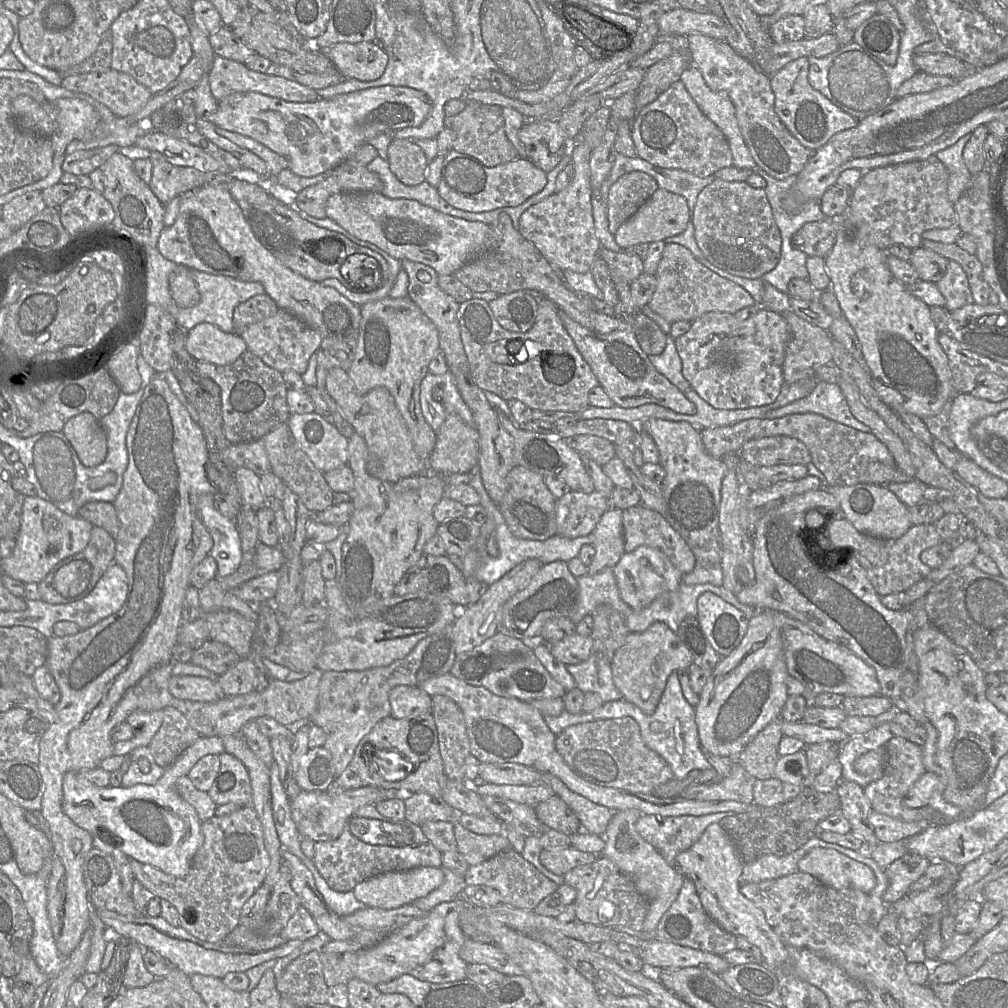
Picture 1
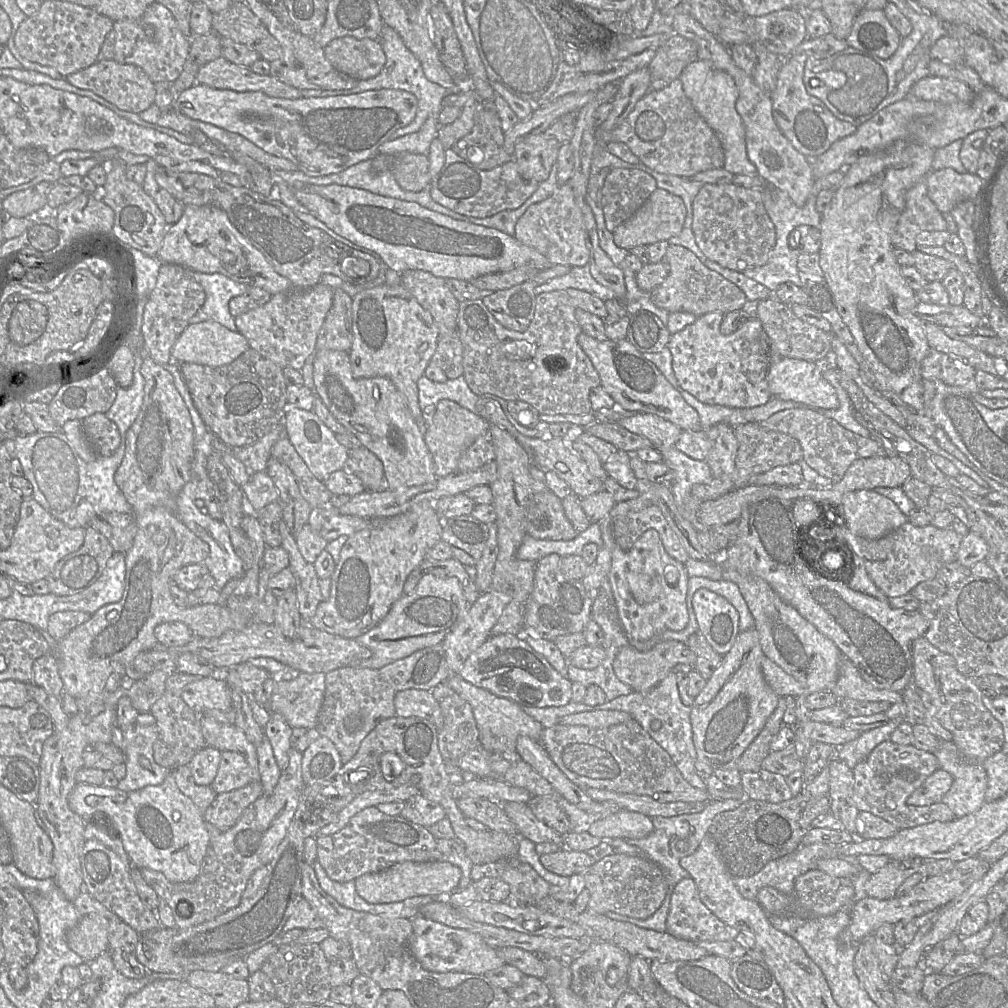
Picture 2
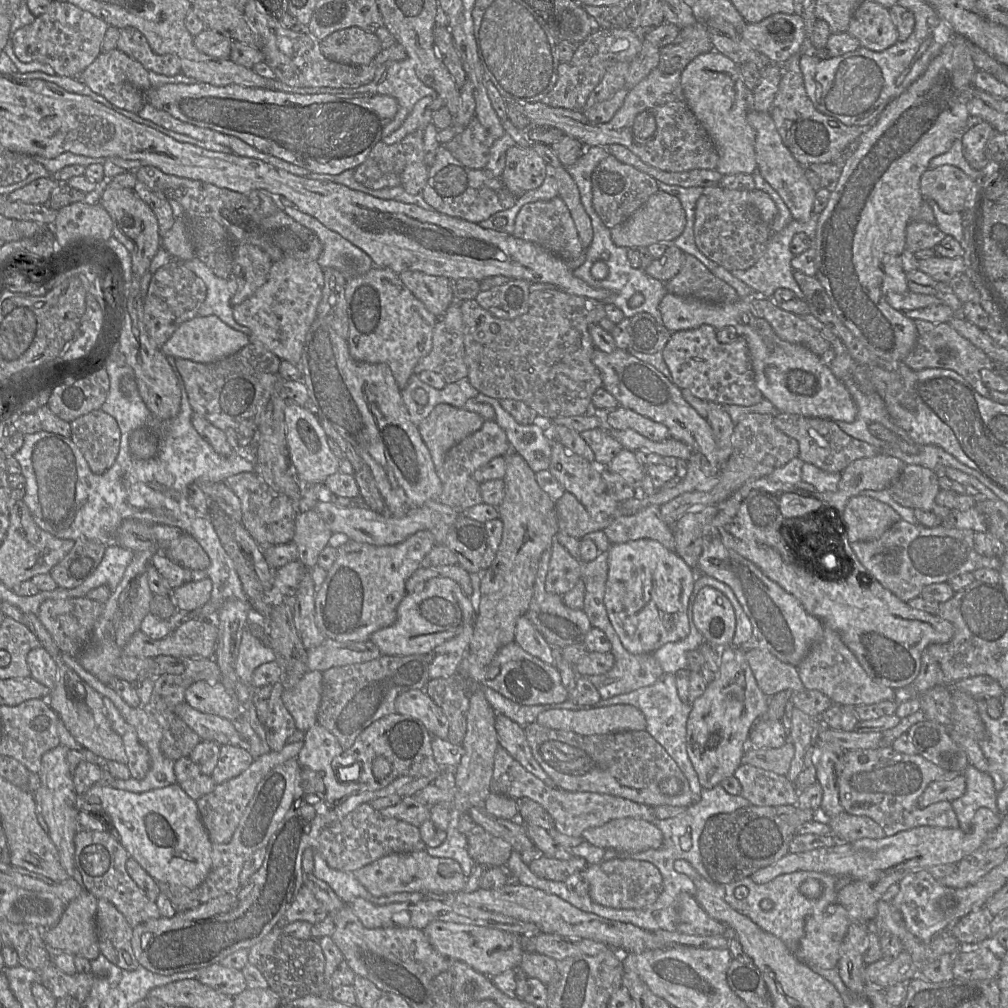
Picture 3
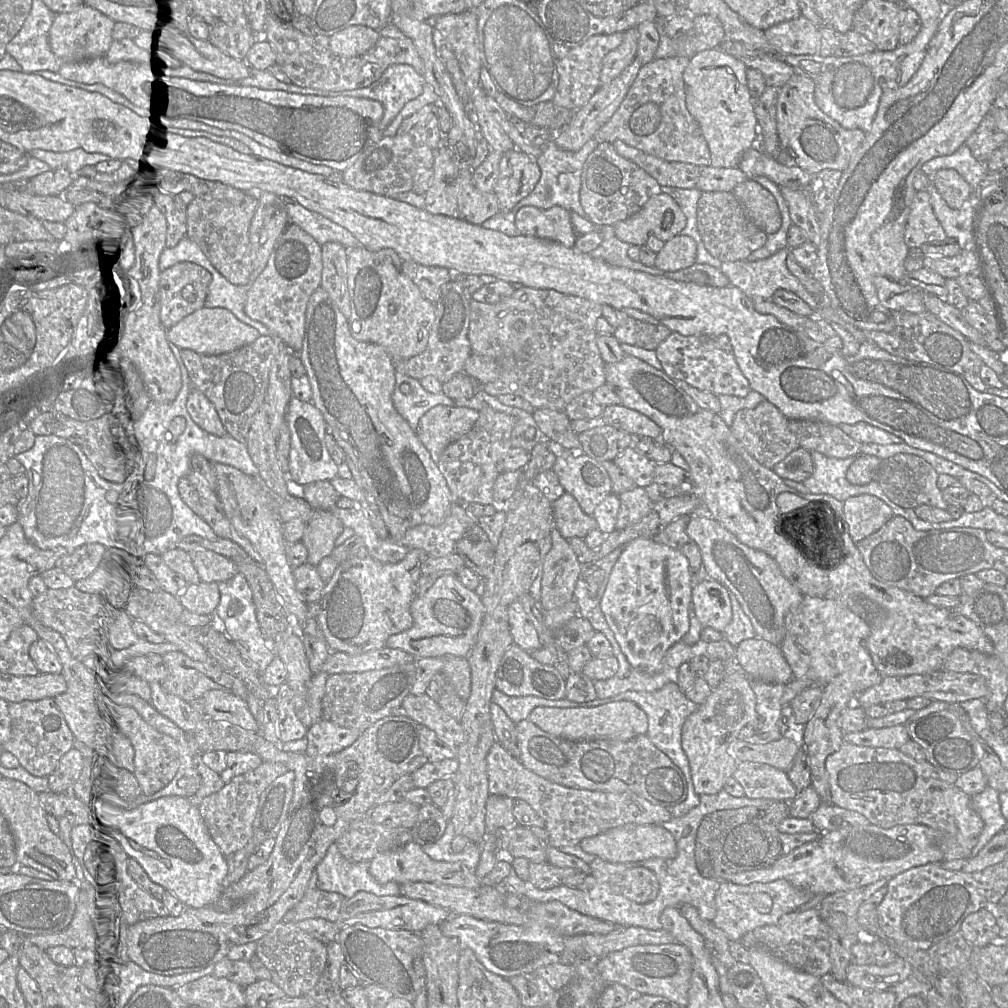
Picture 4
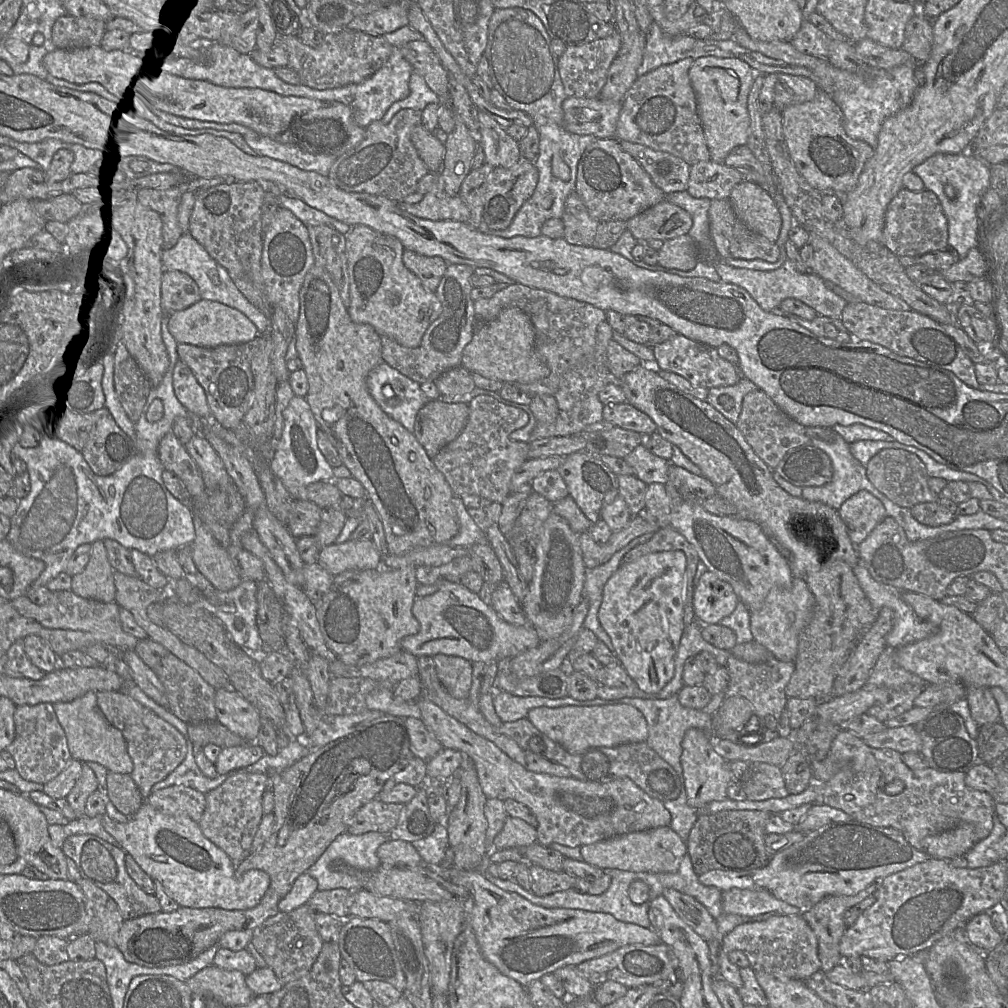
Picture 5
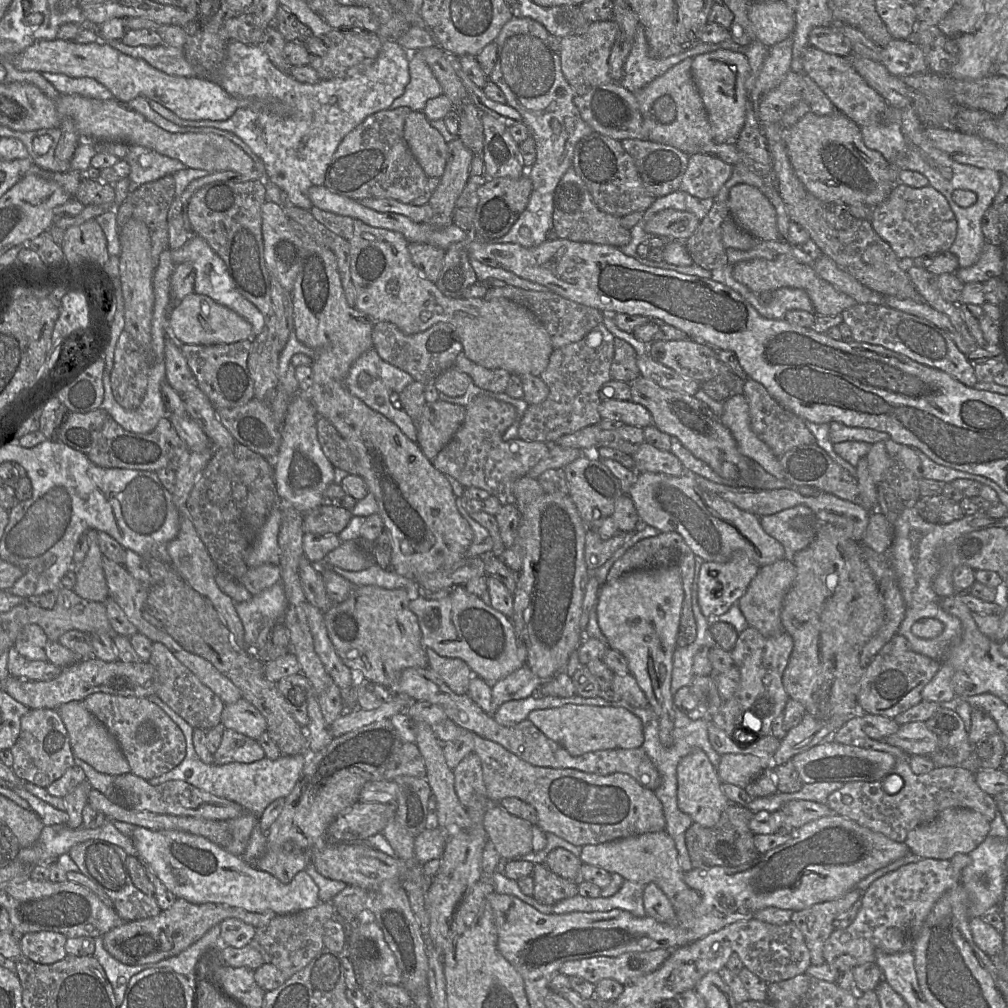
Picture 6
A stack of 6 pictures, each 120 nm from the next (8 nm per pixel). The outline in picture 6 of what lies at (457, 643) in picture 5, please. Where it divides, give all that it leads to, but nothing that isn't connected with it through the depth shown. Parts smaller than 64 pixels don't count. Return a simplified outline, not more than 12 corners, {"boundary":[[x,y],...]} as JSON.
{"boundary":[[456,586],[411,595],[421,644],[496,682],[525,665],[511,619]]}

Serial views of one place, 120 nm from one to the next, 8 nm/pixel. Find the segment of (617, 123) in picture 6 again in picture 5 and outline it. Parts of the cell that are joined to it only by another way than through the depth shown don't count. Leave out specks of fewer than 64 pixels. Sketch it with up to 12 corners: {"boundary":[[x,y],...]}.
{"boundary":[[567,97],[563,127],[614,138],[622,102]]}

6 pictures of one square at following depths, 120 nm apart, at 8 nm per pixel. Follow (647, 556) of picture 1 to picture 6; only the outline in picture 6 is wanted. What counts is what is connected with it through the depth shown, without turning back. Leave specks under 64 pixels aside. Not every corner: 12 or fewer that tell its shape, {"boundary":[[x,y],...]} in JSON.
{"boundary":[[675,569],[605,582],[608,647],[674,742],[670,686],[684,588]]}

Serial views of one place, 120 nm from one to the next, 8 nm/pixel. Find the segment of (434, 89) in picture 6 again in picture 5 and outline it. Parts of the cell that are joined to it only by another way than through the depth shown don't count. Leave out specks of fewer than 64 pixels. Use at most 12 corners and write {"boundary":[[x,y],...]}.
{"boundary":[[416,71],[411,74],[408,97],[395,102],[381,119],[389,123],[402,109],[422,111],[443,102]]}

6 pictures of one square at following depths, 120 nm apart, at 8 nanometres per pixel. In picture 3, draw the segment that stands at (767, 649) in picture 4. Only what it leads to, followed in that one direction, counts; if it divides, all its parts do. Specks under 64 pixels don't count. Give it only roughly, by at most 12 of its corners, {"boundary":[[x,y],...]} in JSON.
{"boundary":[[760,648],[745,654],[767,696],[804,689],[796,666]]}

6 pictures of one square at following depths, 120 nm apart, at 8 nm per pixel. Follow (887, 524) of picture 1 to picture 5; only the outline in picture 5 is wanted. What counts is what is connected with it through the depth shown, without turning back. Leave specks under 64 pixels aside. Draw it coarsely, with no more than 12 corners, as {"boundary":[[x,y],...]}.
{"boundary":[[866,490],[848,498],[838,513],[856,546],[887,517]]}

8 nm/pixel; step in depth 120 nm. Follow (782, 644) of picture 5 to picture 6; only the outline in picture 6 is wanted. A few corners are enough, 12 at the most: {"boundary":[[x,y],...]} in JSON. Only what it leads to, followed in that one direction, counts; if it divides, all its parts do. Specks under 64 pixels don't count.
{"boundary":[[760,567],[737,602],[750,627],[767,637],[785,632],[784,598],[796,567]]}

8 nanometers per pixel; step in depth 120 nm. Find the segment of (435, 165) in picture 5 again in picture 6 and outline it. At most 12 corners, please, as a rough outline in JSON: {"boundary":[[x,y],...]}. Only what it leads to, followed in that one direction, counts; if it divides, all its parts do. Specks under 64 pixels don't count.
{"boundary":[[411,111],[404,139],[428,177],[440,179],[447,143],[423,111]]}

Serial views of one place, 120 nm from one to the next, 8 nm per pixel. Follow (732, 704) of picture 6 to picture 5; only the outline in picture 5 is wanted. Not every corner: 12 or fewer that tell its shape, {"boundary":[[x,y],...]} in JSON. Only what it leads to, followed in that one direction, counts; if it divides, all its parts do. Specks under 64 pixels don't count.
{"boundary":[[731,654],[725,698],[742,696],[761,732],[724,732],[734,743],[770,741],[787,704],[794,662],[749,663]]}

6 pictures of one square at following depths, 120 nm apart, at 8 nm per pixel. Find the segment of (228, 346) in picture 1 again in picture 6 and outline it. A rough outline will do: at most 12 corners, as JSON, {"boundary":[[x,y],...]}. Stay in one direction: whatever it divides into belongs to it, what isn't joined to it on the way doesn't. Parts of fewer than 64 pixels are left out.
{"boundary":[[195,292],[173,301],[169,325],[183,344],[255,337],[245,318]]}

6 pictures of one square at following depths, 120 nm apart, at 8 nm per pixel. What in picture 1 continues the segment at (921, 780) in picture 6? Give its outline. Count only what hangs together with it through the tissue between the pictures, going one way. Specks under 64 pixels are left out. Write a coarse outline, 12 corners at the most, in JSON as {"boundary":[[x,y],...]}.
{"boundary":[[898,736],[883,776],[864,787],[872,810],[906,822],[931,820],[904,799],[926,772],[922,747]]}

